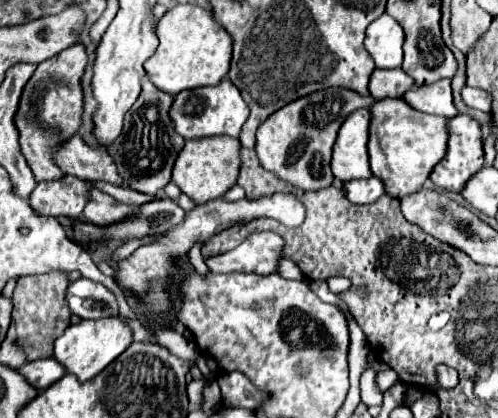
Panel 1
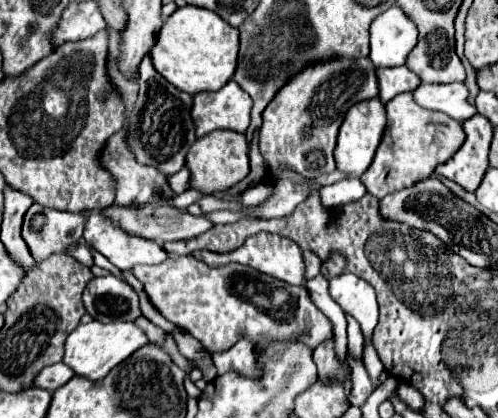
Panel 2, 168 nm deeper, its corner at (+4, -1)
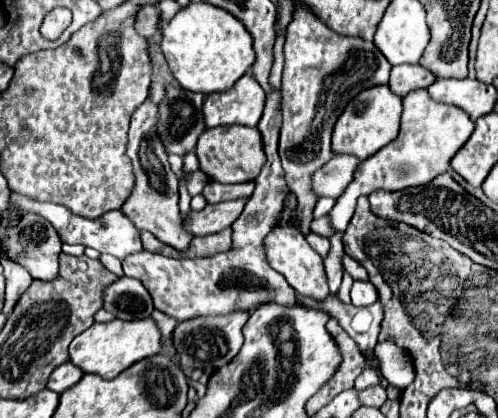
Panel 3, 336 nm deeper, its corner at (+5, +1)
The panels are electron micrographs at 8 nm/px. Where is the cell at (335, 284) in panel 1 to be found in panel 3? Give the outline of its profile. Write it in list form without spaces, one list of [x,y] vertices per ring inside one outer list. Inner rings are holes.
[[[354,281],[352,285],[352,304],[355,306],[370,306],[378,299],[378,293],[368,281]]]

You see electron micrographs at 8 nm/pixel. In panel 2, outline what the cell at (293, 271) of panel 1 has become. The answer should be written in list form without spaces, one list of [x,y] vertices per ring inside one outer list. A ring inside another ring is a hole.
[[[312,251],[303,252],[303,261],[305,261],[305,279],[313,279],[321,271],[322,261]]]

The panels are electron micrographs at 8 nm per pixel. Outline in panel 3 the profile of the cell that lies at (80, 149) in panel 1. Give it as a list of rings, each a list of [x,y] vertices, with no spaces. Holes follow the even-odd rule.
[[[148,95],[148,99],[134,111],[130,133],[128,133],[128,137],[130,137],[128,155],[134,165],[136,187],[134,187],[130,199],[124,203],[122,213],[126,213],[126,217],[138,229],[150,231],[162,243],[166,243],[178,251],[186,251],[190,247],[190,241],[194,235],[184,229],[184,219],[178,211],[178,177],[170,169],[166,149],[156,133],[156,125],[158,125],[158,103],[154,103]]]

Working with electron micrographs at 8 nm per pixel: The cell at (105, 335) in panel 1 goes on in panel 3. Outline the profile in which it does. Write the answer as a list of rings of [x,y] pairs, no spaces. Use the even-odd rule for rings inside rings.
[[[152,317],[122,321],[114,319],[110,323],[94,323],[84,333],[74,337],[70,343],[70,361],[78,365],[84,373],[96,373],[104,379],[114,379],[134,363],[158,355],[162,351],[162,333]]]

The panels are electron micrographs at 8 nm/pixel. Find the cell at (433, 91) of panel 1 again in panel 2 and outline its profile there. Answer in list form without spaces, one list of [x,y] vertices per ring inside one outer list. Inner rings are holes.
[[[421,83],[415,91],[415,103],[431,109],[447,113],[457,121],[465,121],[477,113],[477,109],[467,103],[467,87],[463,83]]]

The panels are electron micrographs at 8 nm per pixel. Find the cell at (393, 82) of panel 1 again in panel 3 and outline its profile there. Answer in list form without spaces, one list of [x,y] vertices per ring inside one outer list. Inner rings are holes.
[[[398,65],[392,67],[390,73],[390,87],[394,93],[398,93],[400,97],[408,95],[414,89],[422,89],[428,87],[436,81],[436,75],[432,71],[426,71],[422,65]]]

